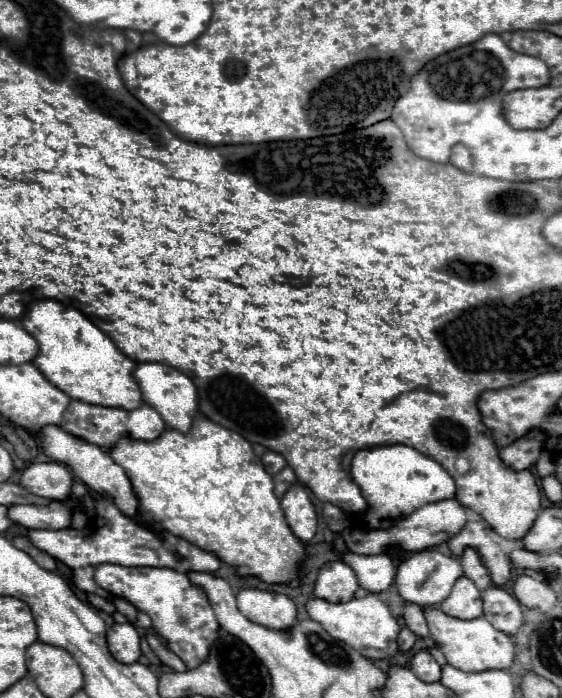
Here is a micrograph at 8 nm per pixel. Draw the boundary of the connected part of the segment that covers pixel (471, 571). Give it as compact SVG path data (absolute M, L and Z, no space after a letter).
M466 548L462 558L460 558L460 564L464 568L464 576L470 578L478 590L486 590L492 586L492 580L490 580L490 574L486 570L486 566L480 562L478 554L474 548Z

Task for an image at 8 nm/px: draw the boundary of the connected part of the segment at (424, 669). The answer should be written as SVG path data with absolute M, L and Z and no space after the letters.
M418 650L410 658L410 670L424 682L438 682L442 668L436 664L428 650Z

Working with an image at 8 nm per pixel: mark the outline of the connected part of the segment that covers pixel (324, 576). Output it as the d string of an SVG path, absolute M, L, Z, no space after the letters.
M328 562L320 568L318 580L314 586L314 596L326 598L330 602L348 602L354 598L358 588L356 574L346 562Z

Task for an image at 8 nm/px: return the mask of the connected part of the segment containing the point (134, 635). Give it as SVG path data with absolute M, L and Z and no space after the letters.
M128 622L114 624L106 632L106 638L108 638L110 652L118 662L132 664L140 658L140 654L142 654L140 652L140 636L132 624L128 624Z

